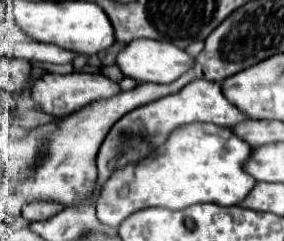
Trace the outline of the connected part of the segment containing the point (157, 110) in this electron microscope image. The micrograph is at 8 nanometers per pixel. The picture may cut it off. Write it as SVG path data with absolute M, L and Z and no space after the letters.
M193 80L177 94L159 98L155 102L149 102L145 106L135 108L133 112L125 114L121 120L113 124L107 138L103 140L99 154L97 154L97 168L99 168L99 182L97 188L115 172L115 168L125 166L127 162L137 162L139 158L145 158L149 152L153 152L157 146L165 142L165 138L181 124L189 122L213 122L217 126L235 126L243 122L247 116L239 112L225 96L221 94L221 86L217 82L209 80Z

